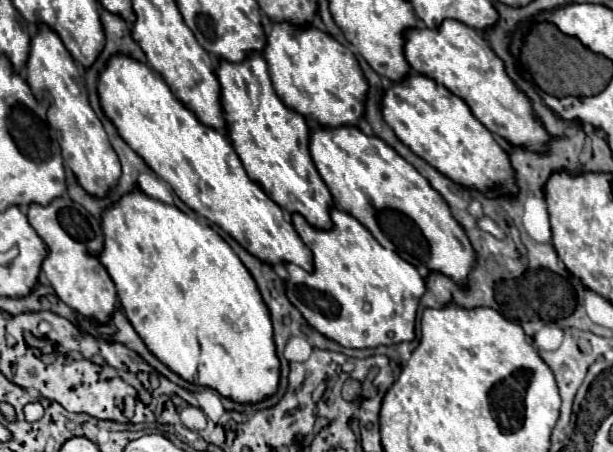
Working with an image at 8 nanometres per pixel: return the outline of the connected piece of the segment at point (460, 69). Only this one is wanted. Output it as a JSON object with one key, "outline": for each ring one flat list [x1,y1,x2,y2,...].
{"outline":[[442,20,436,30,408,28,404,32,404,56,412,70,436,80,452,94,462,98,472,114,490,132,502,136,510,144,526,146,536,152,544,150,544,144,550,140,548,132,534,118,528,98,504,72,502,60,494,56,482,34,478,34,474,28,458,20]]}

